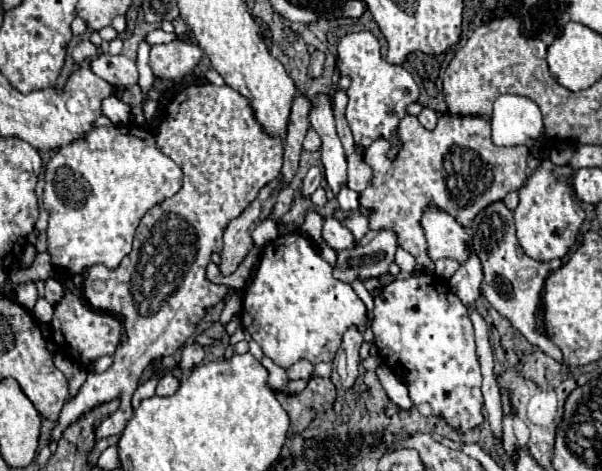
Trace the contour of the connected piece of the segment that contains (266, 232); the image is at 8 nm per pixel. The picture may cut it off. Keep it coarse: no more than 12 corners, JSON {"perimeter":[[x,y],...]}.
{"perimeter":[[266,219],[252,231],[256,247],[278,237],[276,223]]}

